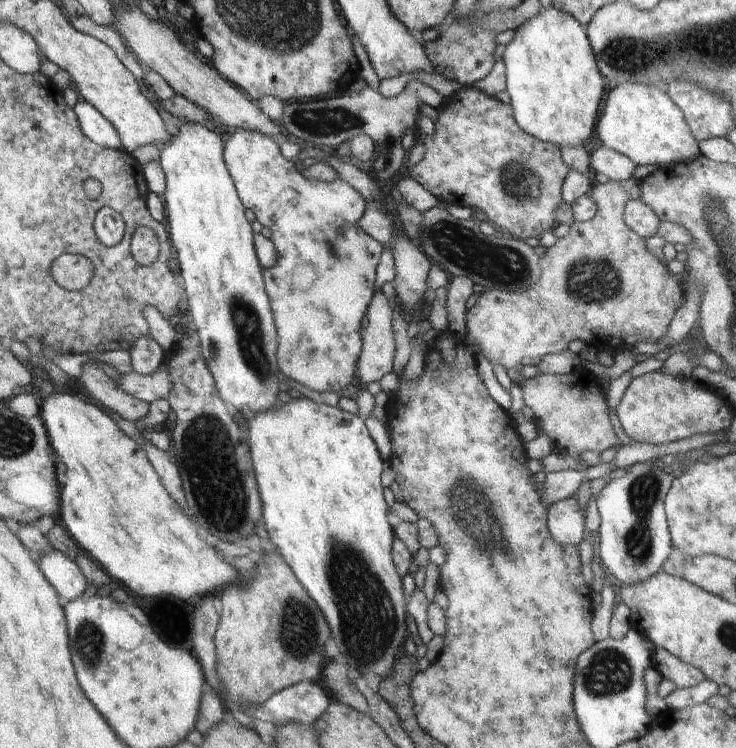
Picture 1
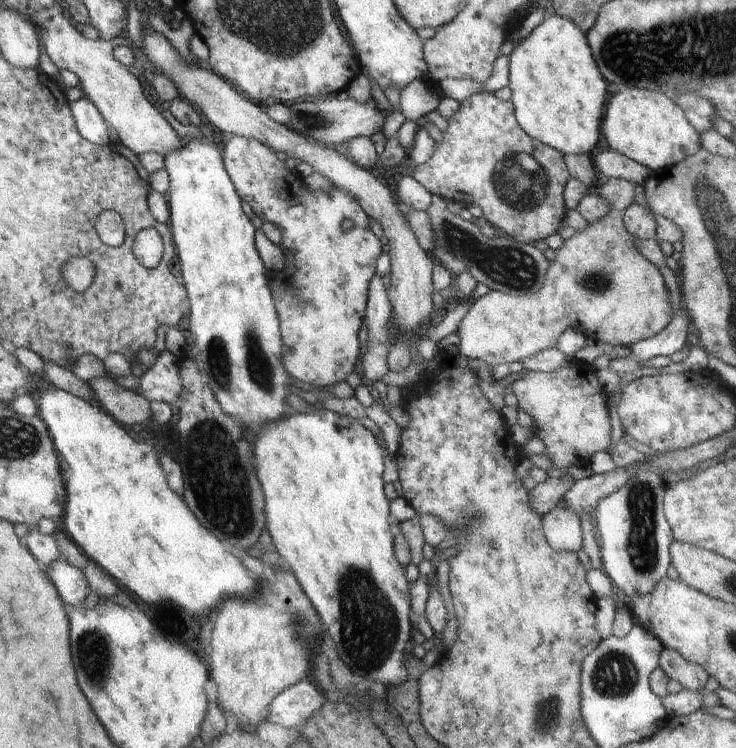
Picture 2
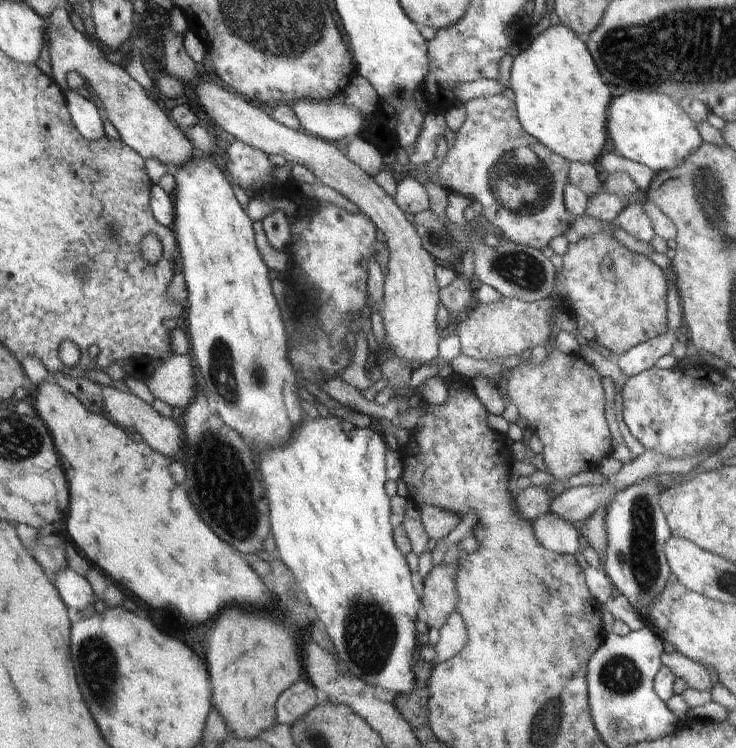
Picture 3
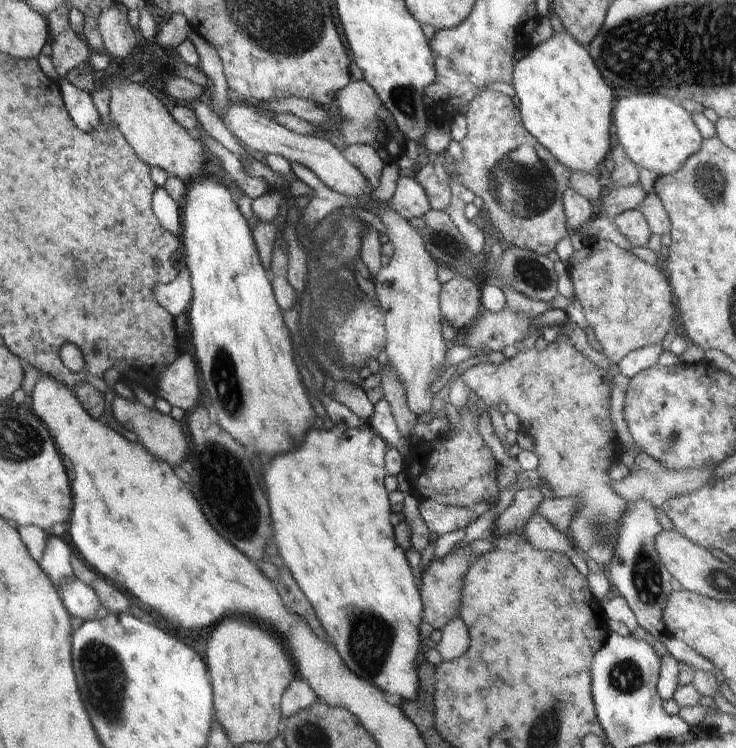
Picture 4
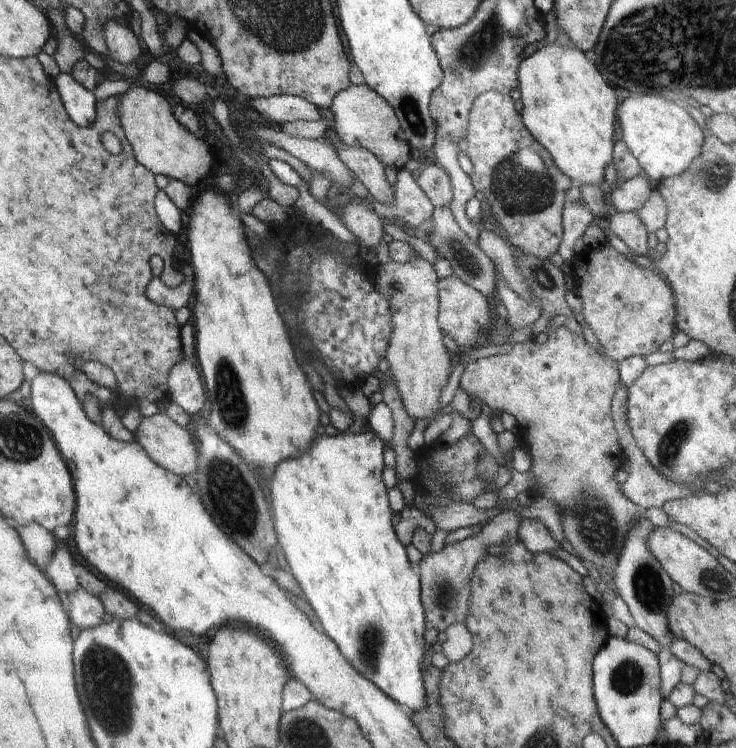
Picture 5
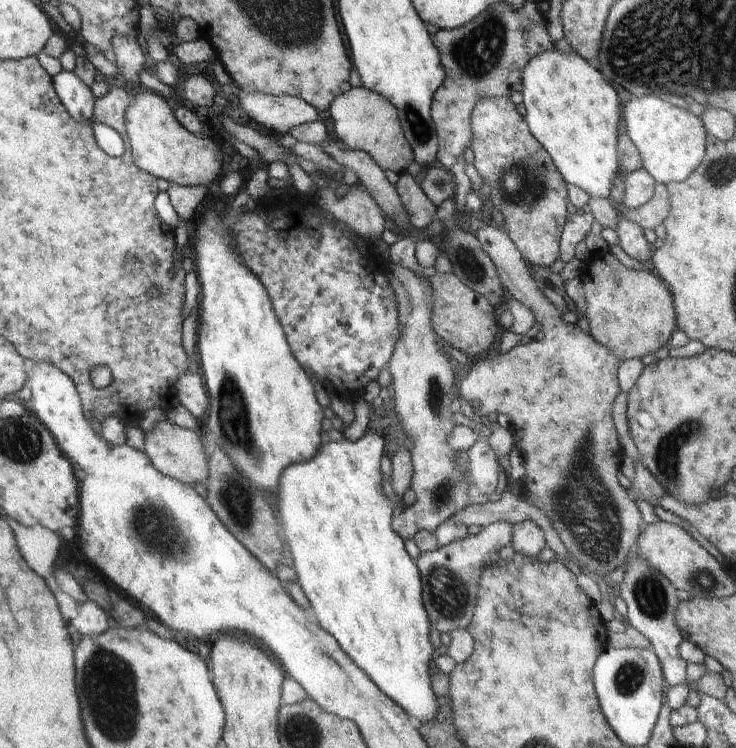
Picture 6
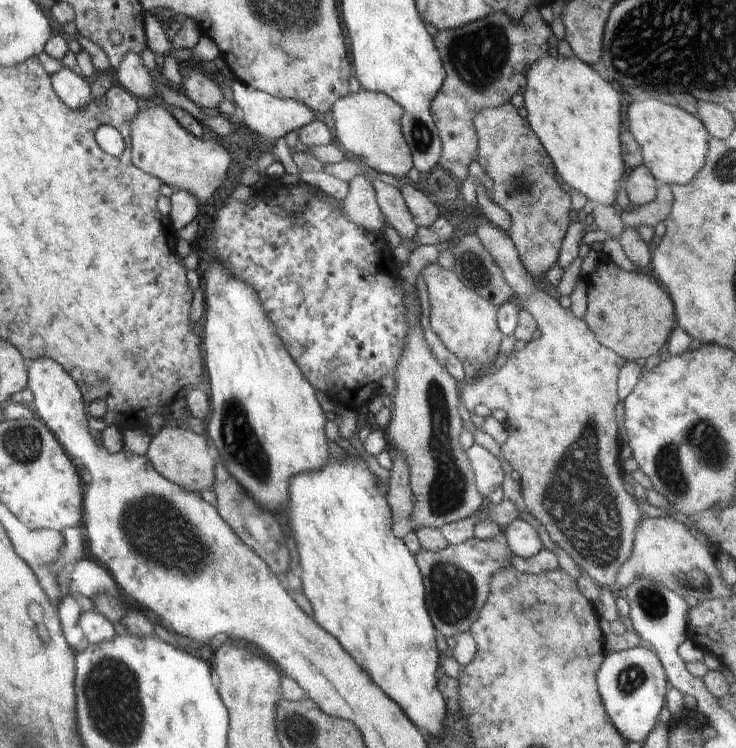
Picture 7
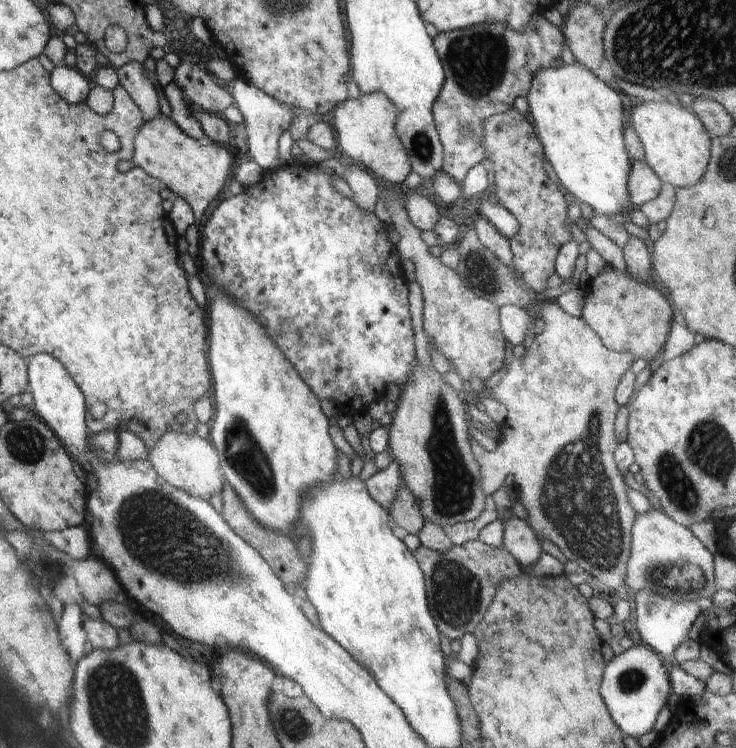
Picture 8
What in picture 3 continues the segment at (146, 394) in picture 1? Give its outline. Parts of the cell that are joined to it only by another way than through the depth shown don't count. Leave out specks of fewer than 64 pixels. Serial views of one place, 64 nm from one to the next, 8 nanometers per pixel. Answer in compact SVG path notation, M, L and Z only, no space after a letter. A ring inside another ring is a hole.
M169 355L145 382L157 403L172 408L185 408L195 396L196 383L188 355Z

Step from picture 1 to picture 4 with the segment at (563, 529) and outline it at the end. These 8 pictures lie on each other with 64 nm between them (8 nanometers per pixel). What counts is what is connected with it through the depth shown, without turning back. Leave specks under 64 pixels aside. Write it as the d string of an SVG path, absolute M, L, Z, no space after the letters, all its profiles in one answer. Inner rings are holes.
M537 513L525 527L524 535L532 546L542 551L553 551L565 556L575 548L570 535L559 532L545 517Z

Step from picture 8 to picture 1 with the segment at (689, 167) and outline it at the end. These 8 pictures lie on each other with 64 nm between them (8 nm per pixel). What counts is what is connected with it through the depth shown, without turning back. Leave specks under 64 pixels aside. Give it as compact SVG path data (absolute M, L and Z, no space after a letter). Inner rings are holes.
M628 82L610 90L602 114L595 124L596 136L605 148L616 150L627 156L636 165L650 165L664 168L674 162L686 162L692 156L700 155L699 144L689 132L682 112L672 103L663 88L653 85Z

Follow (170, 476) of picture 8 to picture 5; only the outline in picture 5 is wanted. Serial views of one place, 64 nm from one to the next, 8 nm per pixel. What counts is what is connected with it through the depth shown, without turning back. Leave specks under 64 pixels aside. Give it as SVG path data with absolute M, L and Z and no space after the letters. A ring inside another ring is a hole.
M166 413L154 414L148 418L141 416L138 430L134 432L134 435L146 454L164 470L168 470L176 476L196 476L196 470L198 470L197 445L192 440L190 433L170 419Z

